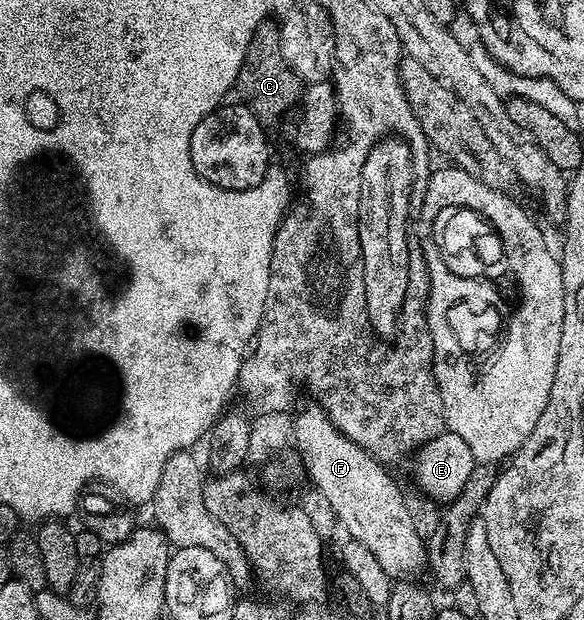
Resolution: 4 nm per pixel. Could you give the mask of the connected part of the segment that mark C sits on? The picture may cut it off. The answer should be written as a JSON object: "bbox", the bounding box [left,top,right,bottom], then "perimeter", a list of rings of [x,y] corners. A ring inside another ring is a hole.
{"bbox":[236,20,304,119],"perimeter":[[[273,20],[261,21],[248,43],[248,51],[244,55],[244,63],[238,72],[236,90],[243,102],[250,106],[259,119],[278,117],[285,114],[299,100],[304,85],[299,76],[286,65],[279,55],[247,55],[247,53],[278,53],[280,52],[279,26]]]}

